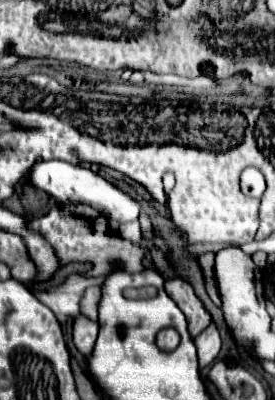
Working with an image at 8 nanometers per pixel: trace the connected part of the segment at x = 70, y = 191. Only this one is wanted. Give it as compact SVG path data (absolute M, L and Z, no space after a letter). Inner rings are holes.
M37 161L31 169L29 169L29 177L27 183L31 183L31 187L41 189L49 195L61 195L61 203L83 203L83 205L91 205L93 209L97 209L103 217L119 221L119 234L135 244L138 244L142 237L141 227L139 223L139 203L135 199L131 199L129 195L125 195L121 189L113 187L109 181L105 181L101 175L93 173L91 169L85 169L81 165L71 165L65 161Z

